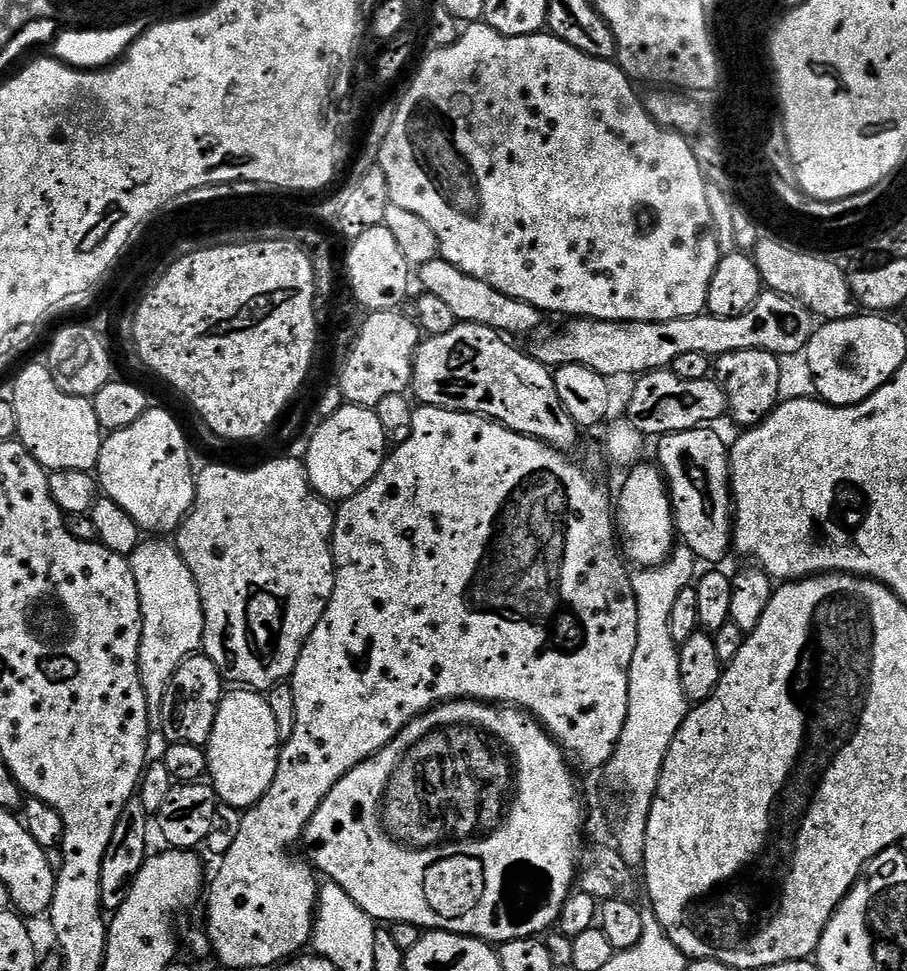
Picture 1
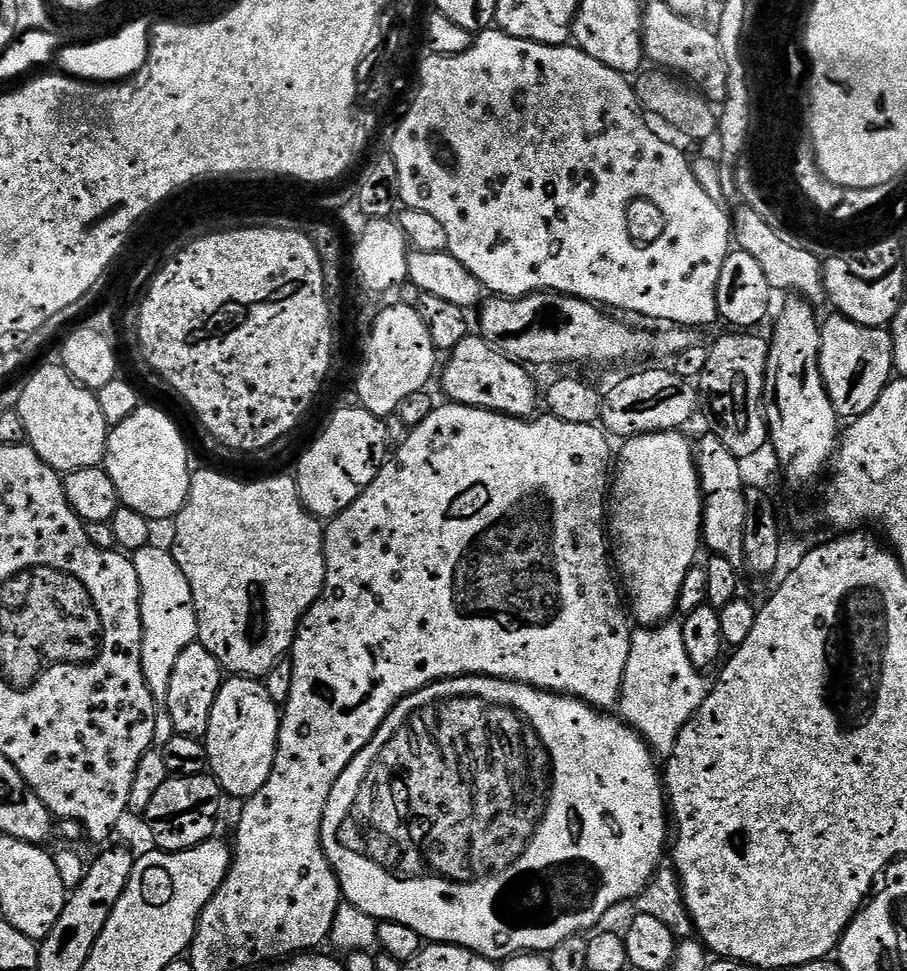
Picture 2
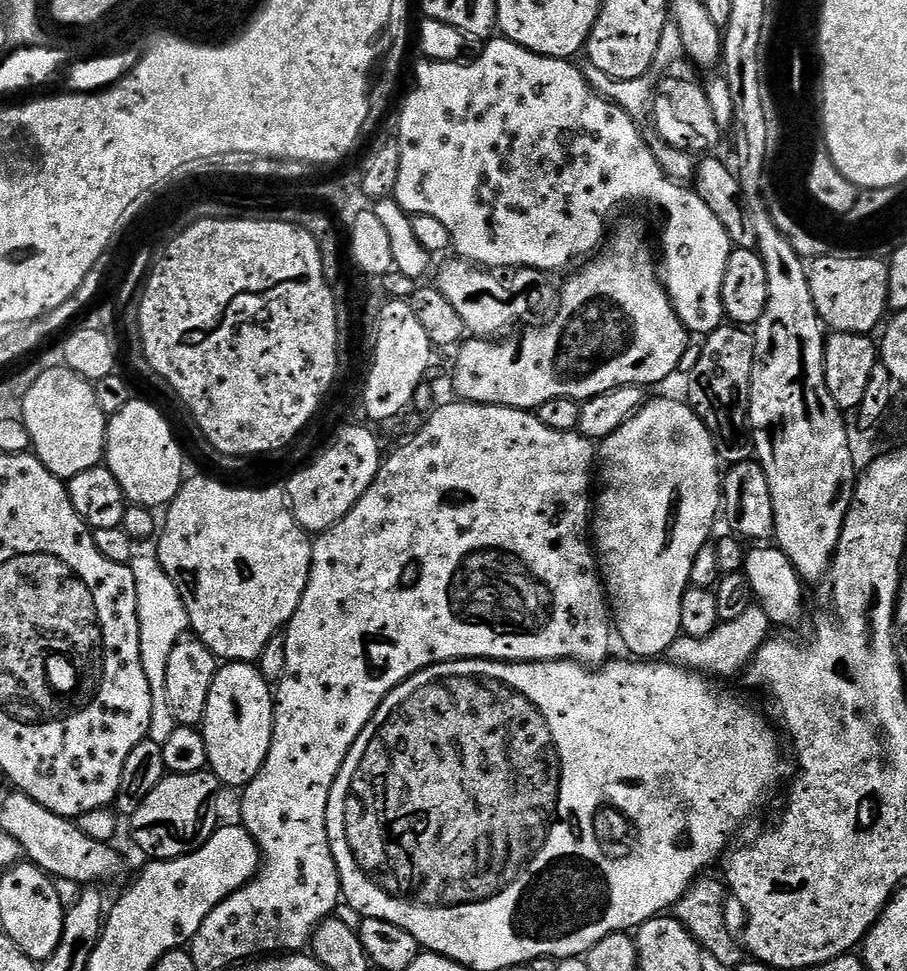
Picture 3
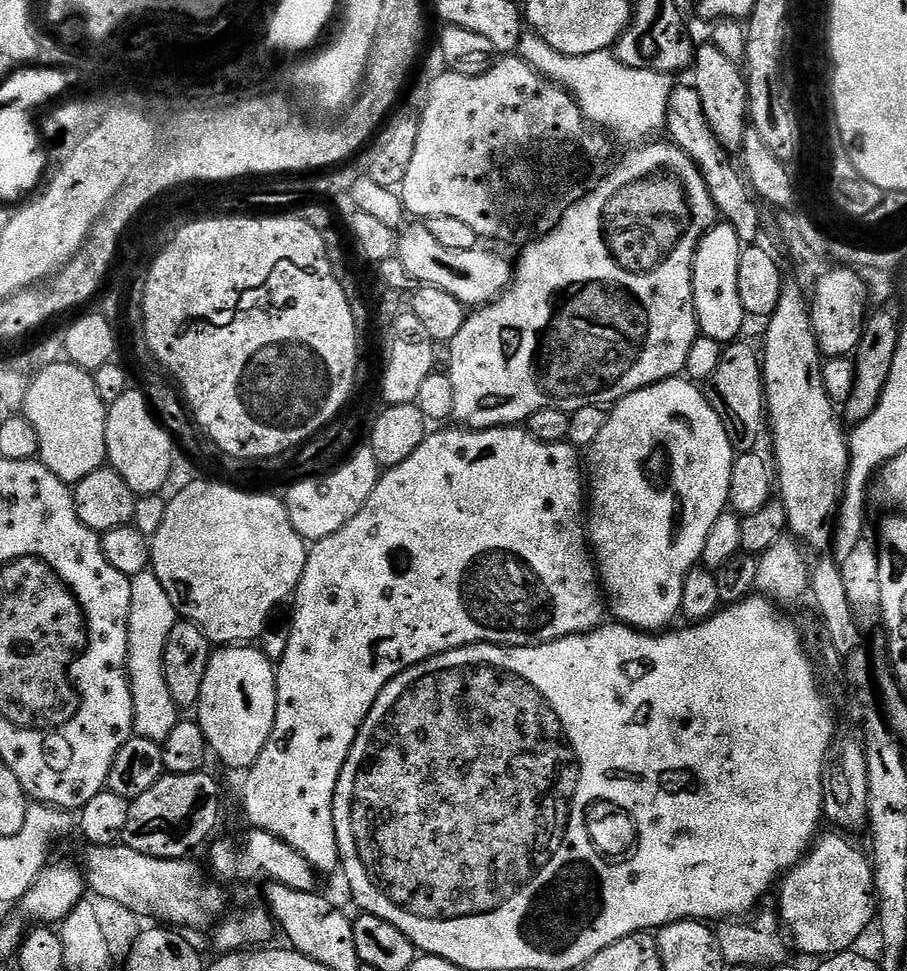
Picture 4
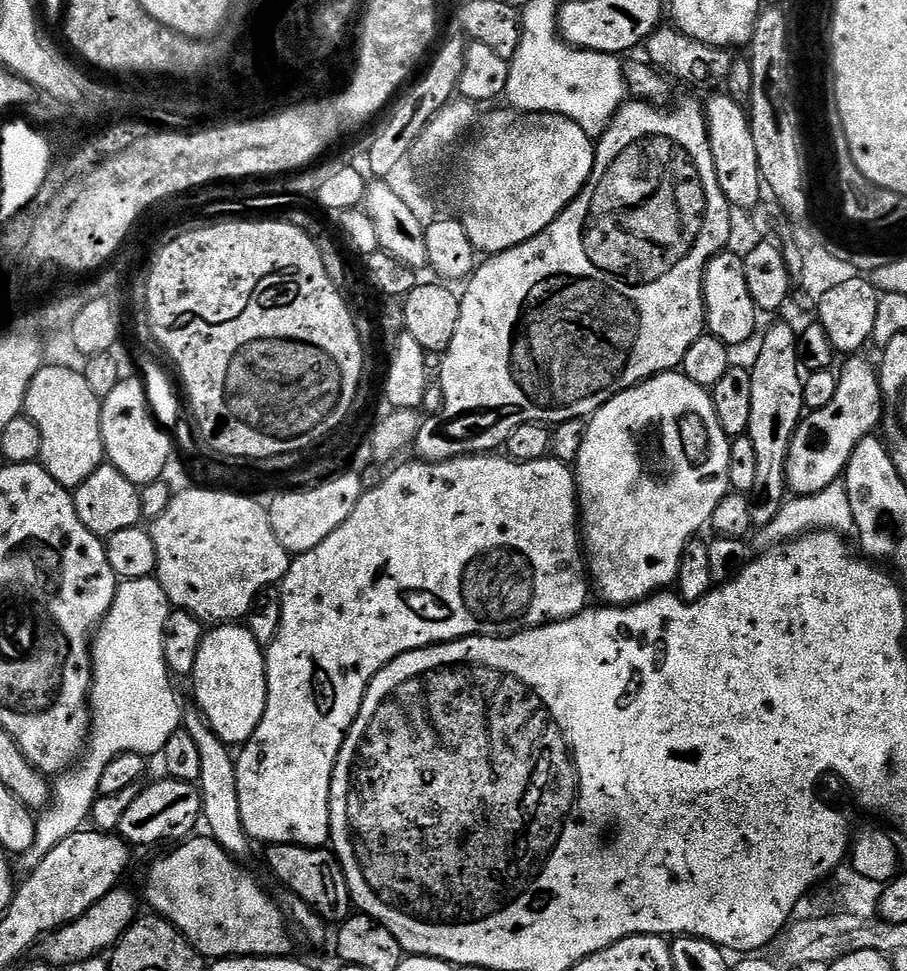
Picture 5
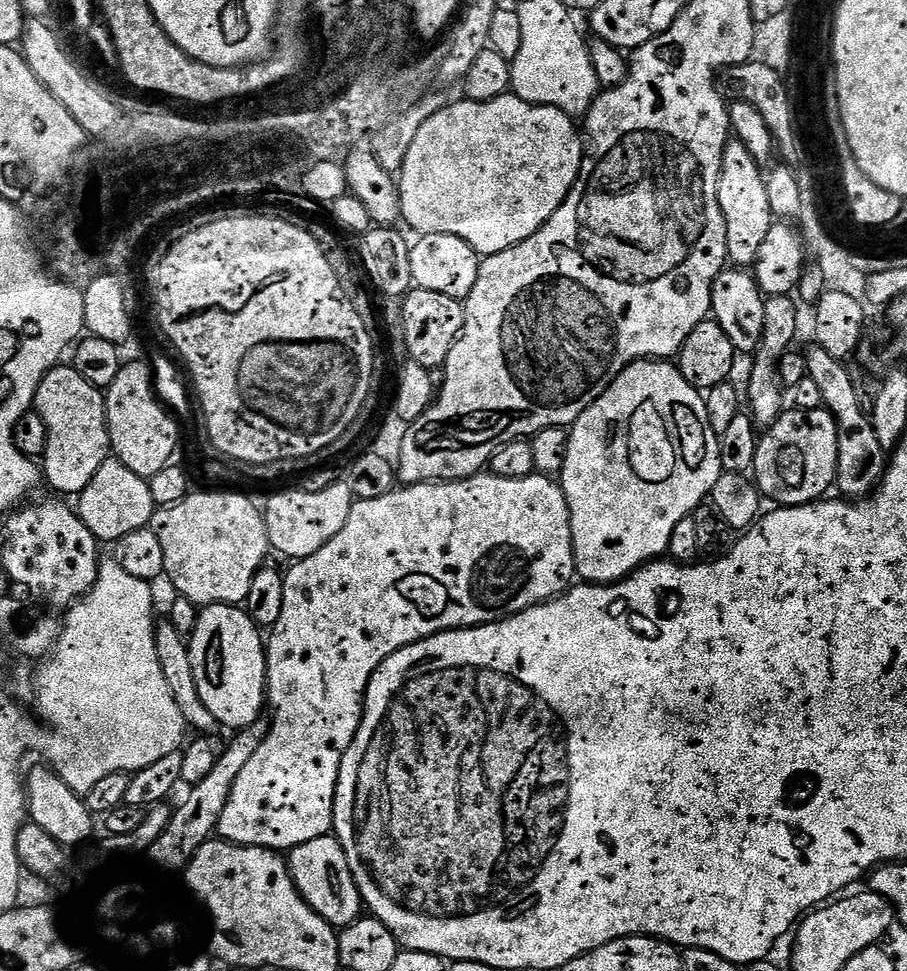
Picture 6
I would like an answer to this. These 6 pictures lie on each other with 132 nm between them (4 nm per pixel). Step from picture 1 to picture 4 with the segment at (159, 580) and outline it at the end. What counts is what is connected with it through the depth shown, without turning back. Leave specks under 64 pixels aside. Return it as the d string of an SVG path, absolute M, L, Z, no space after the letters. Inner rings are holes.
M146 571L132 577L132 601L128 623L128 676L132 680L134 694L134 732L151 740L164 741L174 730L178 719L178 705L170 698L170 686L162 674L162 650L166 650L166 638L174 630L178 613L170 594L162 590L162 582L153 572Z

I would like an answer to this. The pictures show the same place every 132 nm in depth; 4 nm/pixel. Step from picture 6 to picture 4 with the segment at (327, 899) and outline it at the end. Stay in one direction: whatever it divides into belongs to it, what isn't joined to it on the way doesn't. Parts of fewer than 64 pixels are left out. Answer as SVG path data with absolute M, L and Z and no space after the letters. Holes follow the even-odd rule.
M249 827L248 833L244 836L240 848L235 848L228 840L220 840L208 852L207 867L212 867L211 875L217 881L224 880L260 880L268 881L273 884L281 884L287 888L294 890L302 890L303 892L311 892L317 887L314 878L315 871L310 868L306 858L302 858L302 854L286 842L282 842L282 838L274 838L274 834L270 834L261 828Z

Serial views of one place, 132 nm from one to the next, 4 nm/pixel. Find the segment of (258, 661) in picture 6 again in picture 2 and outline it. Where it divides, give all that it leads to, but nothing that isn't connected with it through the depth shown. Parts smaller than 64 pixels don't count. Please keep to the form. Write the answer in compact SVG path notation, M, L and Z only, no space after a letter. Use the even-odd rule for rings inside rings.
M233 675L221 684L210 714L206 747L211 775L220 783L225 797L247 798L266 786L266 778L270 778L270 770L274 766L280 714L281 709L272 701L270 694L266 694L259 679Z

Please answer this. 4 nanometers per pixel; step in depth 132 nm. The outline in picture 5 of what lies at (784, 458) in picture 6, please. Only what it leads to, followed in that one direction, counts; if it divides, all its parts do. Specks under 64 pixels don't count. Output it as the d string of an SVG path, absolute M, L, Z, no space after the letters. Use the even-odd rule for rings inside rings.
M848 358L844 369L839 369L840 385L834 390L833 400L822 410L808 412L792 436L786 462L788 491L793 497L813 496L843 477L844 467L857 455L856 447L881 427L885 403L881 399L877 365L871 360Z

